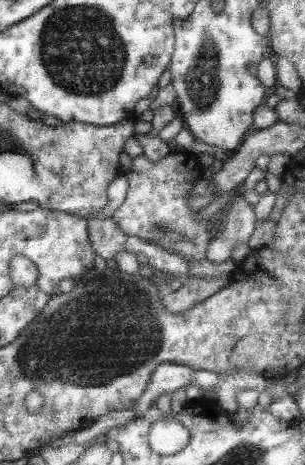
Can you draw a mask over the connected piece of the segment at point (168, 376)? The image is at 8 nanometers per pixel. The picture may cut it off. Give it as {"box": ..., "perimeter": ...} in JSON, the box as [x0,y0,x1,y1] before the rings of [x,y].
{"box":[136,363,196,417],"perimeter":[[[162,363],[155,369],[150,379],[146,392],[136,402],[137,416],[141,417],[154,406],[156,400],[162,394],[172,394],[178,388],[186,386],[186,383],[194,383],[194,372],[196,368],[178,363]]]}

